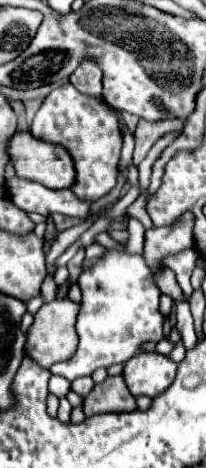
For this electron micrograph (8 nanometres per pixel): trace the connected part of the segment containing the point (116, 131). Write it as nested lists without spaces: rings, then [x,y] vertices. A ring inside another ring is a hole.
[[[73,84],[55,88],[37,110],[31,124],[31,134],[39,140],[61,144],[69,150],[77,168],[77,182],[75,186],[71,186],[71,190],[81,200],[99,200],[115,186],[117,164],[123,148],[123,128],[119,122],[119,114],[101,98],[87,96]]]

